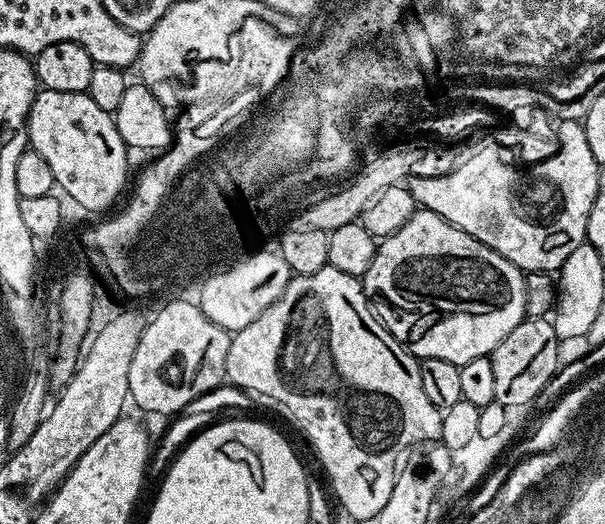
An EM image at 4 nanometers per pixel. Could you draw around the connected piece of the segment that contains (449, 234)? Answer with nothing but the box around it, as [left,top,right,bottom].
[362,208,528,365]

